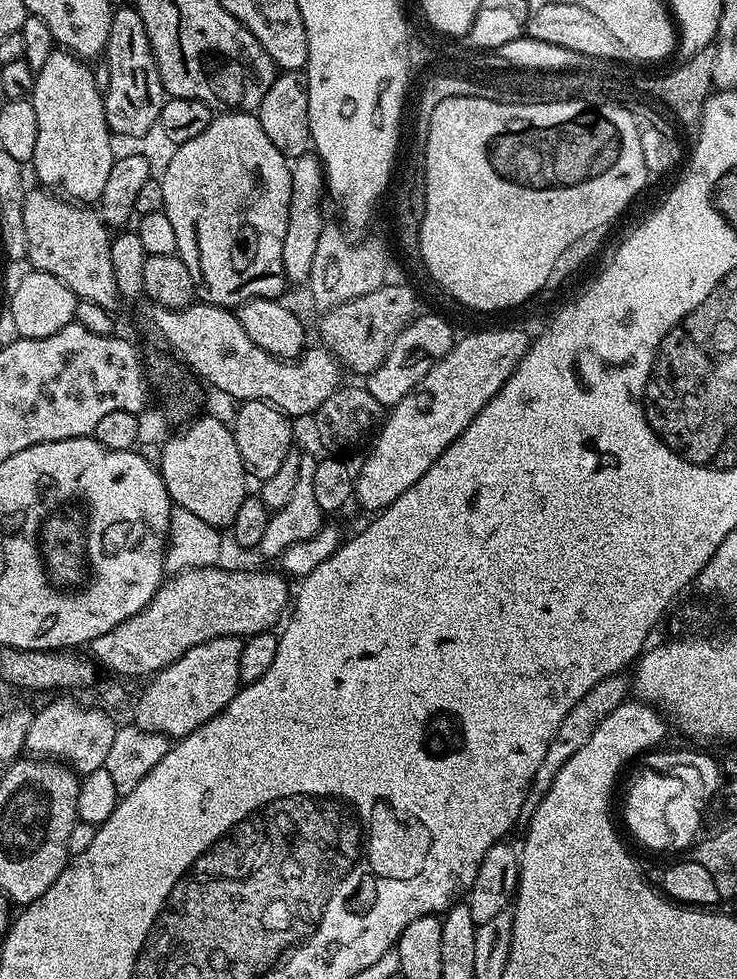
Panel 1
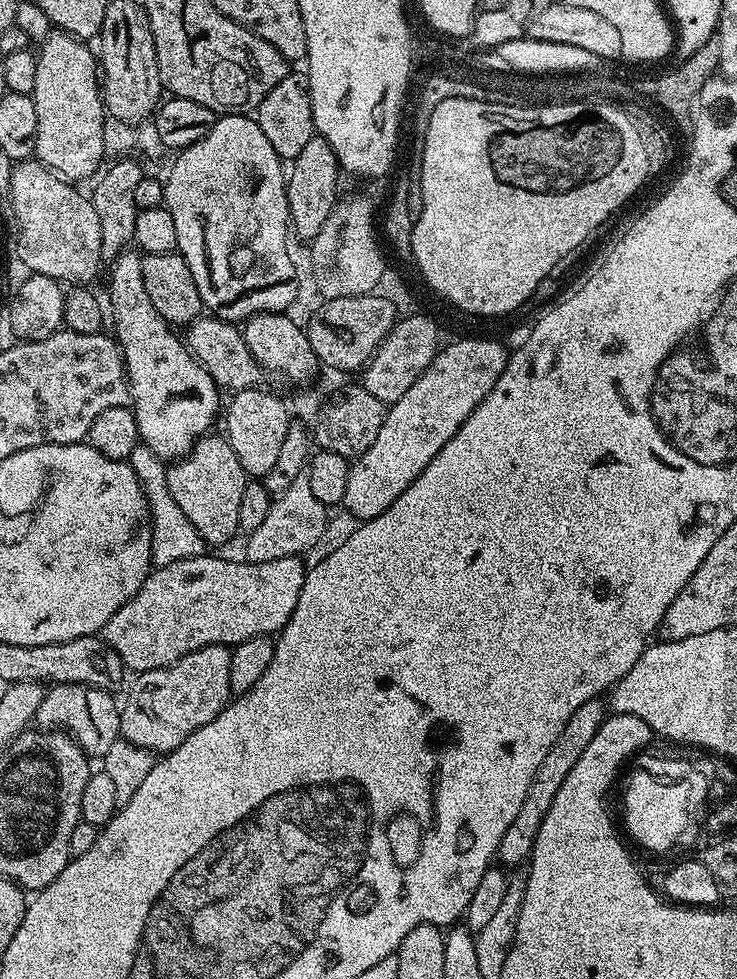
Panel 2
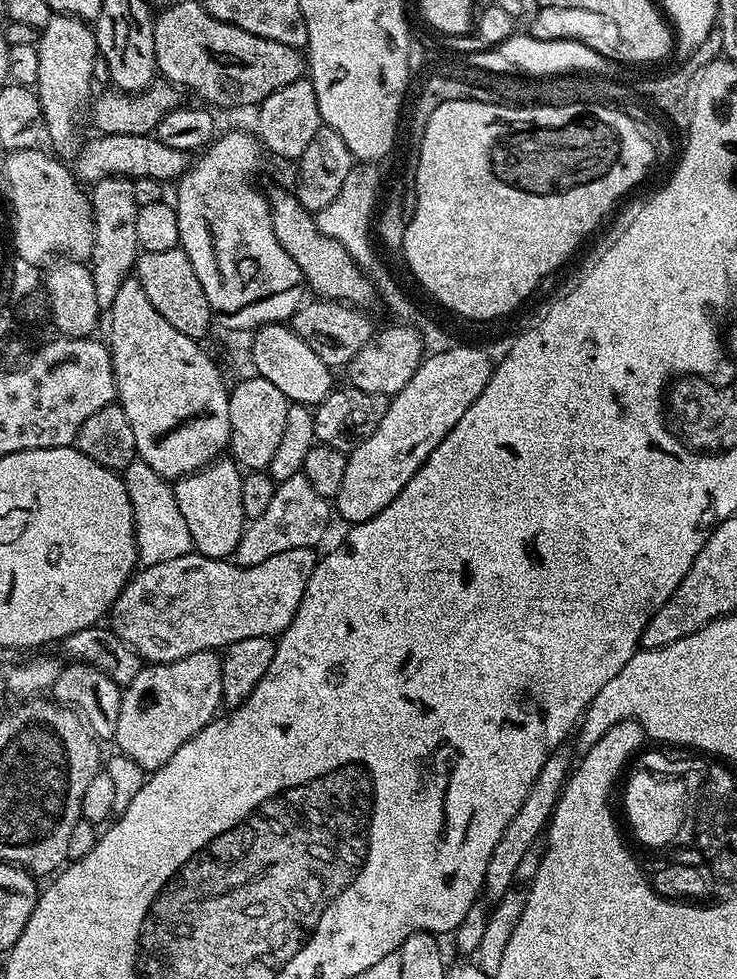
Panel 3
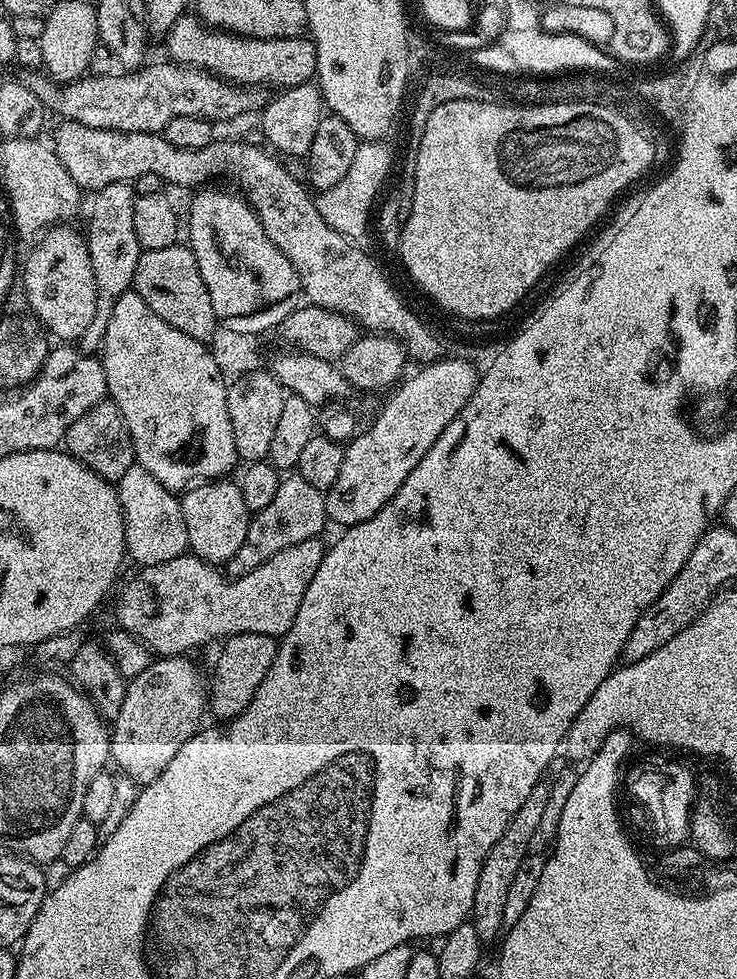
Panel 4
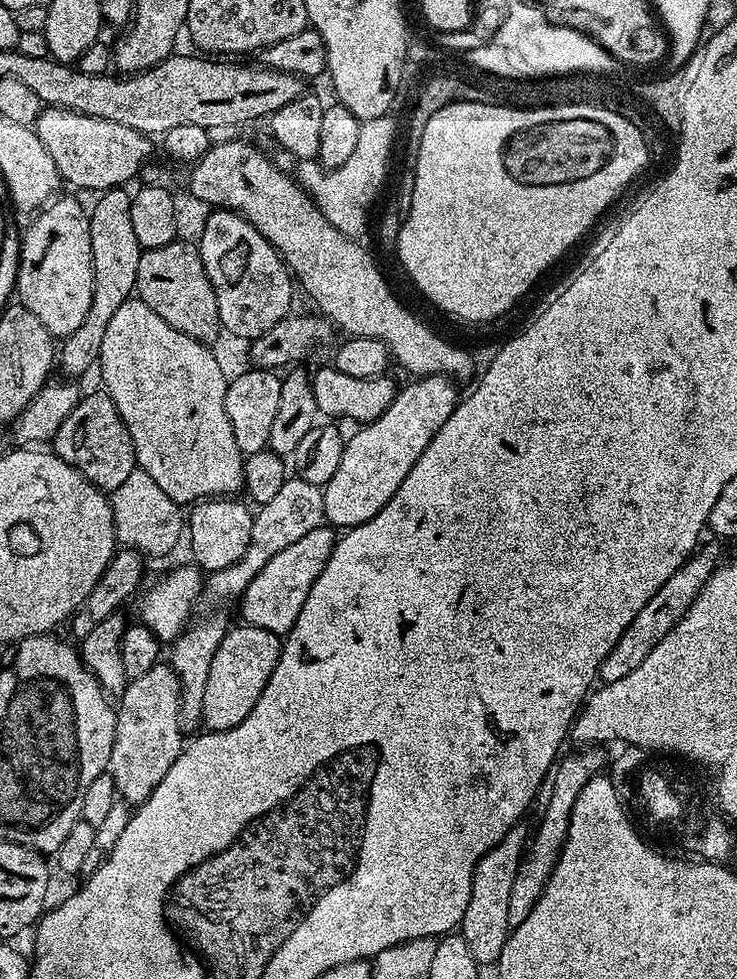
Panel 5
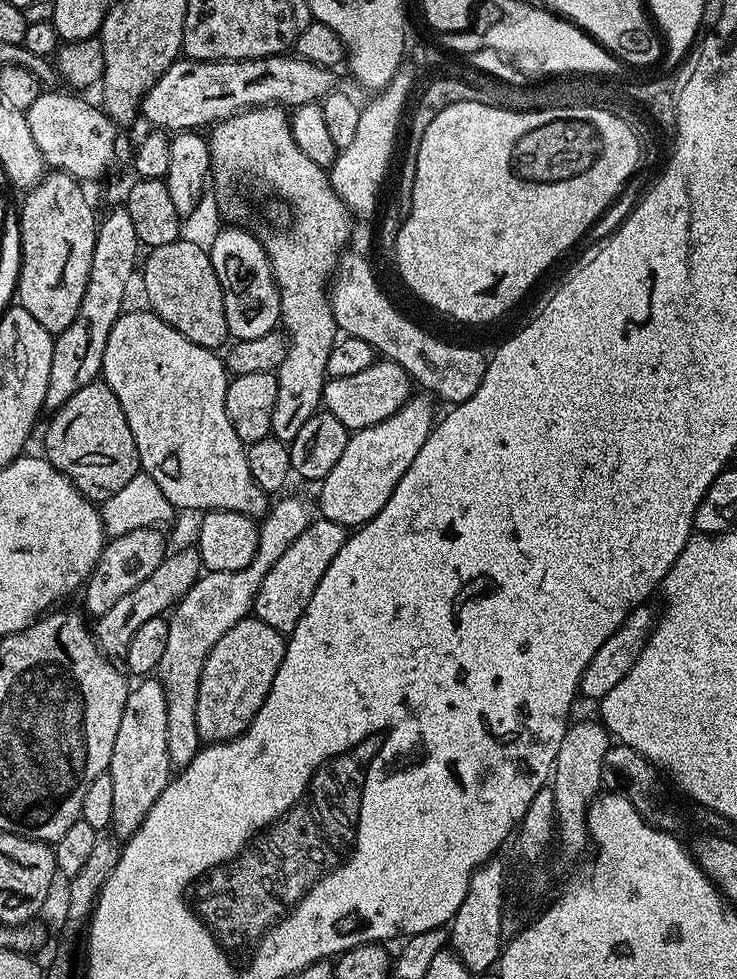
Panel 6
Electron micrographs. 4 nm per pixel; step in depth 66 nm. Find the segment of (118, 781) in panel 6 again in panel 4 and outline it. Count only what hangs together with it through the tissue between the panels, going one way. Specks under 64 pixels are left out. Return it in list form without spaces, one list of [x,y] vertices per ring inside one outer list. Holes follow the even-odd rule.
[[[187,655],[161,656],[153,659],[152,664],[138,674],[138,678],[127,681],[127,685],[128,689],[122,698],[122,710],[118,710],[118,718],[110,724],[110,760],[113,765],[116,763],[120,767],[123,775],[143,786],[154,782],[154,778],[158,778],[158,774],[170,766],[174,754],[178,754],[178,750],[182,750],[184,743],[196,735],[201,727],[200,719],[204,712],[206,716],[206,676],[200,673],[199,666]]]

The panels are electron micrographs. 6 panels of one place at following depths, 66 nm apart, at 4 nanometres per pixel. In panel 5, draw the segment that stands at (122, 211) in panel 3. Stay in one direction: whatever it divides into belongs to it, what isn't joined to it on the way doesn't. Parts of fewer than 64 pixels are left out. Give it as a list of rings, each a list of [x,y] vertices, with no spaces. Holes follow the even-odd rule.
[[[123,187],[109,188],[95,197],[96,205],[90,208],[90,250],[92,251],[92,269],[94,270],[94,286],[90,314],[82,321],[82,326],[74,330],[74,334],[63,337],[58,348],[58,368],[65,377],[76,378],[83,372],[97,367],[102,350],[102,338],[106,334],[106,325],[122,302],[126,302],[135,293],[136,275],[138,274],[138,258],[141,246],[134,234],[134,226],[130,223],[131,195]]]

